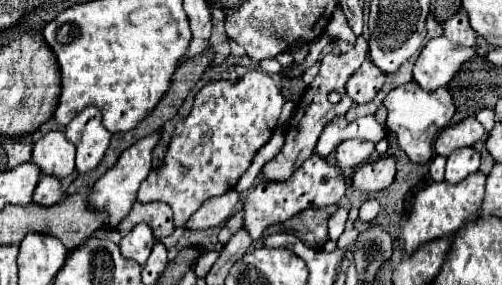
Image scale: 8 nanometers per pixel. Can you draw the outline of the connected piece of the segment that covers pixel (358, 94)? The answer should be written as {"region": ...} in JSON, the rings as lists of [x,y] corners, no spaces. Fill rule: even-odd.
{"region":[[[366,57],[366,61],[358,67],[358,71],[354,71],[346,83],[346,93],[354,103],[368,103],[370,99],[374,99],[376,91],[384,85],[386,77],[384,73],[376,71],[374,63]]]}

